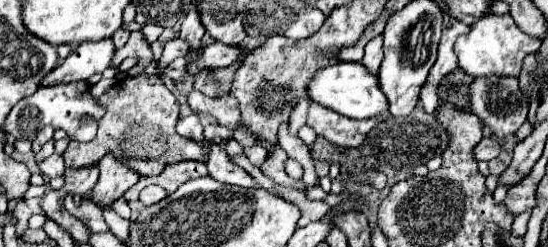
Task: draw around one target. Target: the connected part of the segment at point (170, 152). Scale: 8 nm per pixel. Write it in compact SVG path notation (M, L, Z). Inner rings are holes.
M138 75L138 77L126 77L112 85L98 103L106 107L104 117L98 125L98 135L88 141L70 141L68 149L64 151L64 163L70 169L82 169L98 165L100 159L108 153L112 153L118 161L134 169L140 177L146 175L160 175L160 171L170 163L180 161L208 161L210 143L196 143L192 139L184 139L176 133L176 121L178 121L178 101L168 91L168 87L162 83L156 75ZM140 161L154 161L154 171L142 171L144 165Z

